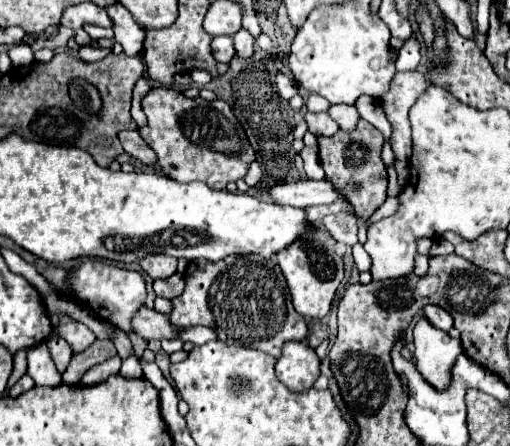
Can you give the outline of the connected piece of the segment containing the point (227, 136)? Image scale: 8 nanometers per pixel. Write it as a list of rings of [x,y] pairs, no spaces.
[[[160,86],[144,96],[142,110],[148,118],[148,126],[140,128],[140,134],[158,154],[162,172],[178,182],[200,180],[212,190],[224,190],[228,182],[244,178],[248,164],[256,158],[244,128],[224,100],[190,100],[174,88]]]

